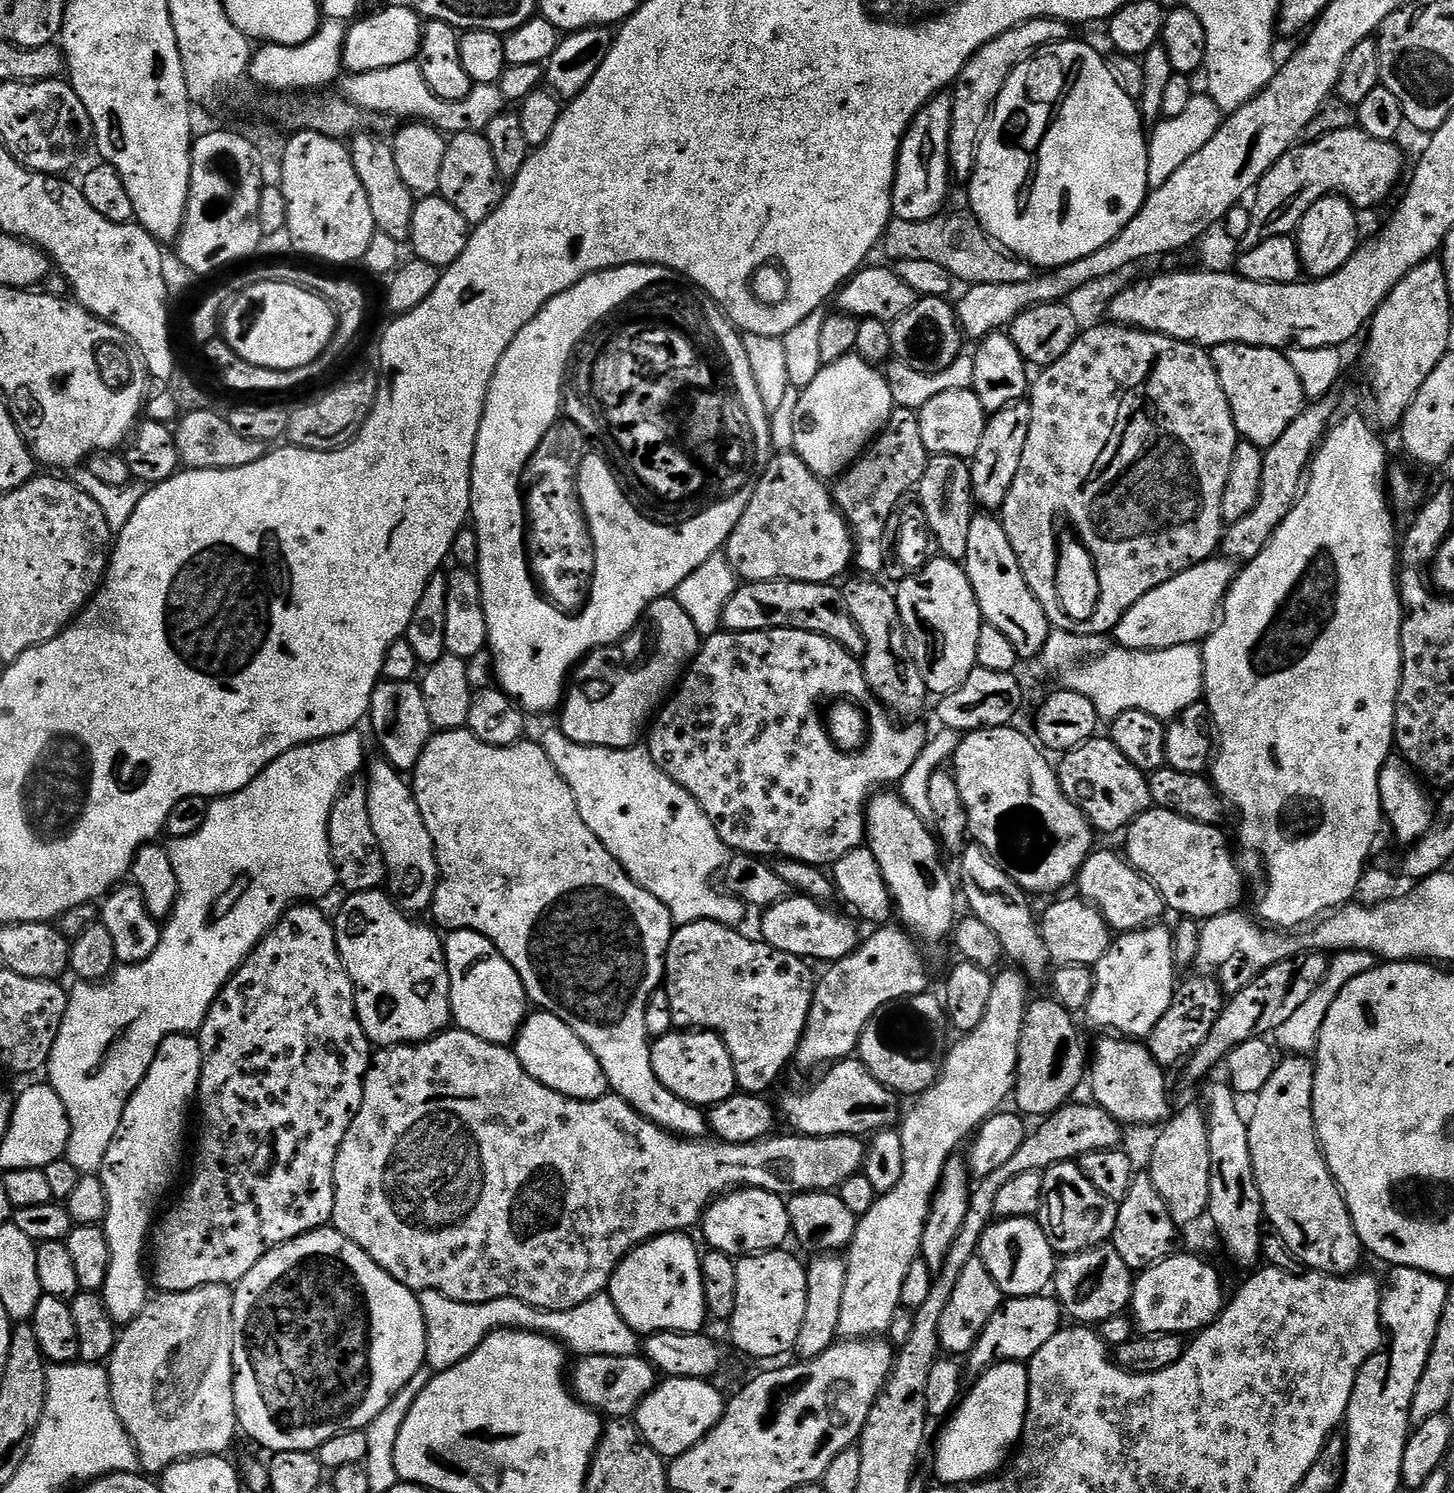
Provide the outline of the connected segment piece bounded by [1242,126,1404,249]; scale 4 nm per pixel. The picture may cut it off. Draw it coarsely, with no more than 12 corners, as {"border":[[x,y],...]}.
{"border":[[1357,126],[1282,154],[1243,247],[1295,233],[1329,194],[1378,207],[1404,172]]}

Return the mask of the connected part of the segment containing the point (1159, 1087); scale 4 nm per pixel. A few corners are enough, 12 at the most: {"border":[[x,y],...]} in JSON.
{"border":[[1105,1036],[1088,1074],[1121,1123],[1161,1125],[1166,1072],[1141,1041]]}

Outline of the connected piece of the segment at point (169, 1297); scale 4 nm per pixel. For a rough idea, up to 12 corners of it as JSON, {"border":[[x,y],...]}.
{"border":[[231,1287],[149,1299],[106,1364],[141,1469],[238,1436]]}

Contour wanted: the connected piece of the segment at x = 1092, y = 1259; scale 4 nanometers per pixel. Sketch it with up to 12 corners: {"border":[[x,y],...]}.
{"border":[[1111,1246],[1065,1256],[1055,1299],[1080,1326],[1129,1311],[1134,1269]]}

